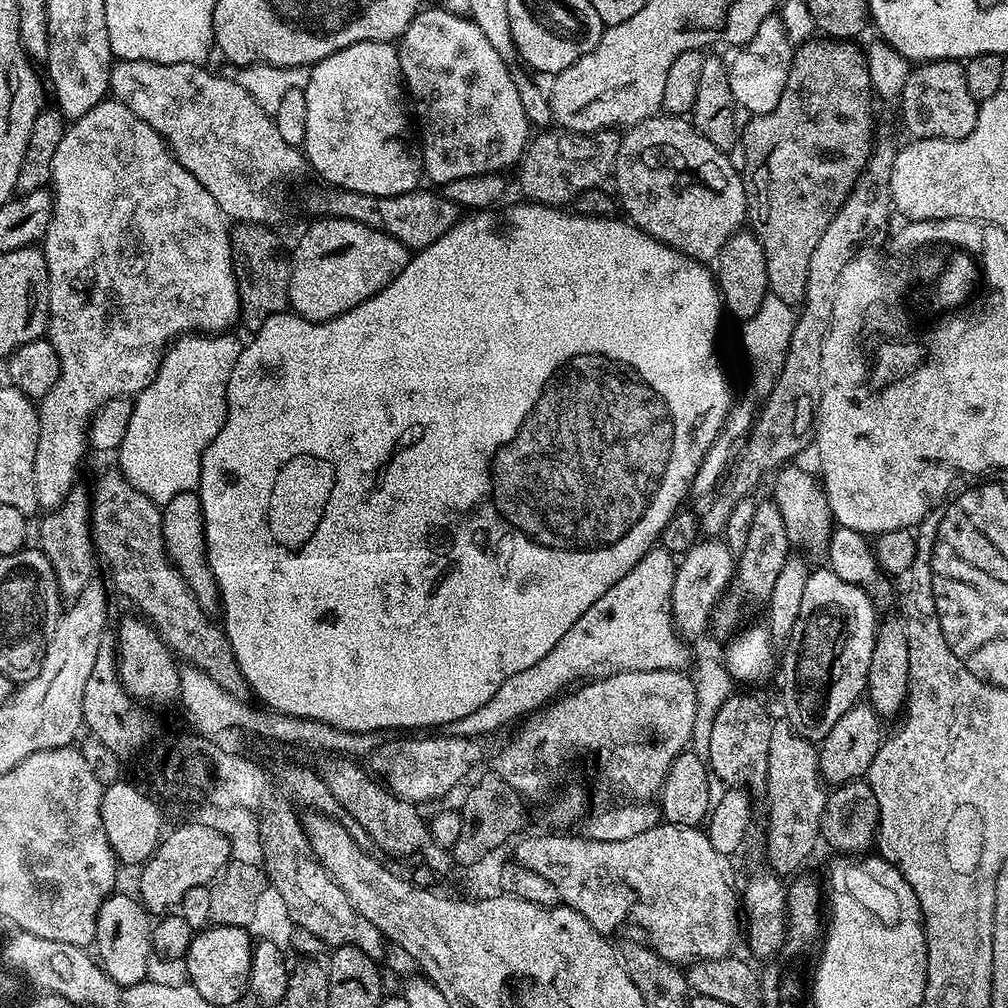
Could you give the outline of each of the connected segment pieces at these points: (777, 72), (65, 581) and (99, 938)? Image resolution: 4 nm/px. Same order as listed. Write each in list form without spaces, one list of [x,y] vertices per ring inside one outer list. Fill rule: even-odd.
[[[779,15],[768,16],[766,22],[758,26],[754,38],[745,44],[729,47],[727,51],[723,53],[724,65],[730,78],[730,94],[734,94],[737,105],[752,116],[774,110],[778,98],[782,98],[782,90],[786,90],[786,78],[794,55],[794,44],[789,40]]]
[[[73,486],[63,502],[47,513],[40,524],[38,547],[46,554],[50,566],[54,566],[54,578],[58,578],[60,595],[72,602],[93,581],[92,571],[98,568],[98,556],[92,542],[92,502],[87,487]]]
[[[121,890],[107,896],[98,910],[95,955],[106,975],[122,988],[144,982],[149,977],[149,965],[154,960],[152,949],[153,917],[135,895],[127,896]]]

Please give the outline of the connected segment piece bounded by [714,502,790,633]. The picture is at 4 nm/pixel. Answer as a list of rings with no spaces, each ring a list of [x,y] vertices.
[[[775,502],[767,503],[757,503],[746,550],[738,559],[736,575],[714,613],[714,628],[720,632],[731,633],[733,631],[731,628],[739,622],[740,611],[743,610],[744,604],[763,605],[767,602],[774,590],[774,582],[778,582],[778,574],[782,574],[782,566],[786,566],[788,561],[790,541],[786,522],[782,522],[780,505]]]

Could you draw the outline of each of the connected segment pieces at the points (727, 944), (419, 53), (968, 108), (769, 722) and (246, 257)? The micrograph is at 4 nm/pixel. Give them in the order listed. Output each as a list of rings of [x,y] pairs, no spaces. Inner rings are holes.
[[[661,822],[654,825],[652,829],[635,835],[634,838],[623,839],[622,842],[592,841],[579,834],[573,834],[573,836],[528,836],[517,846],[514,860],[515,863],[526,866],[526,870],[535,870],[537,874],[542,874],[542,878],[549,880],[554,885],[554,890],[558,890],[561,901],[578,914],[582,914],[582,918],[586,918],[586,922],[590,922],[590,926],[594,926],[594,930],[598,930],[606,937],[611,937],[612,932],[618,931],[623,924],[633,924],[634,927],[641,928],[648,935],[646,940],[650,947],[671,964],[691,966],[699,960],[718,960],[731,957],[737,951],[735,950],[736,939],[739,936],[741,939],[742,924],[741,921],[740,924],[736,921],[736,912],[738,916],[738,880],[736,884],[735,878],[732,877],[733,861],[729,857],[718,854],[718,850],[714,850],[714,846],[710,846],[710,838],[703,827],[691,828],[690,826]]]
[[[428,8],[417,12],[416,17],[410,22],[410,26],[404,31],[403,36],[398,40],[398,51],[400,54],[400,73],[404,75],[407,95],[410,97],[411,107],[414,109],[414,116],[420,119],[420,128],[418,124],[418,144],[422,149],[422,168],[432,180],[437,180],[437,185],[443,186],[450,183],[452,179],[470,178],[471,176],[484,176],[488,173],[503,173],[504,168],[519,165],[521,156],[524,155],[525,148],[528,147],[530,139],[530,125],[528,115],[522,106],[522,98],[518,98],[518,90],[514,86],[512,77],[512,68],[490,46],[486,34],[478,30],[478,26],[467,15],[459,16],[456,12],[447,12],[444,8]]]
[[[930,60],[917,63],[909,71],[898,107],[909,137],[917,140],[961,140],[974,130],[978,102],[970,96],[961,61]]]
[[[733,694],[722,704],[714,718],[711,727],[710,746],[706,755],[706,763],[711,775],[716,776],[728,788],[739,788],[749,793],[763,793],[767,789],[766,774],[768,773],[768,759],[770,758],[770,730],[774,723],[773,717],[768,717],[768,712],[752,696],[739,696]]]
[[[236,222],[230,228],[232,234],[232,265],[236,271],[236,282],[240,290],[240,320],[248,327],[247,331],[253,333],[258,331],[262,322],[274,314],[285,311],[289,307],[288,287],[290,286],[290,274],[292,266],[289,253],[284,253],[284,244],[280,236],[269,225],[245,224]]]

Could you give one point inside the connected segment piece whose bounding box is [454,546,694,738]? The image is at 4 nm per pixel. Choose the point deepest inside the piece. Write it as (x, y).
(630, 628)

